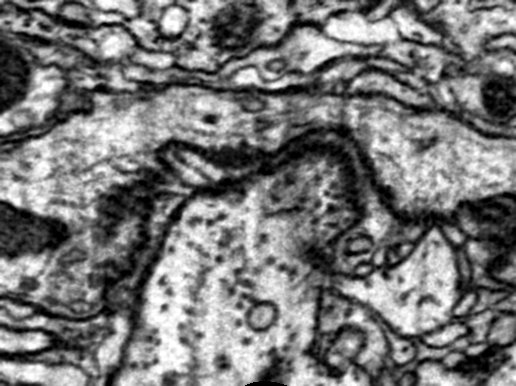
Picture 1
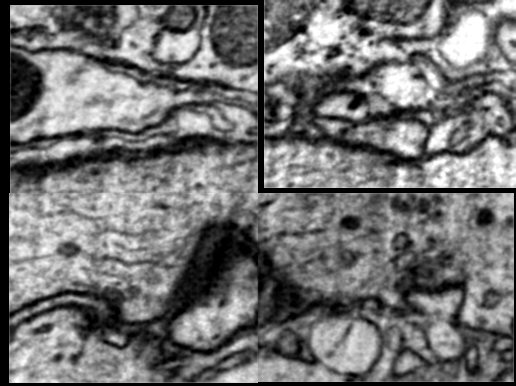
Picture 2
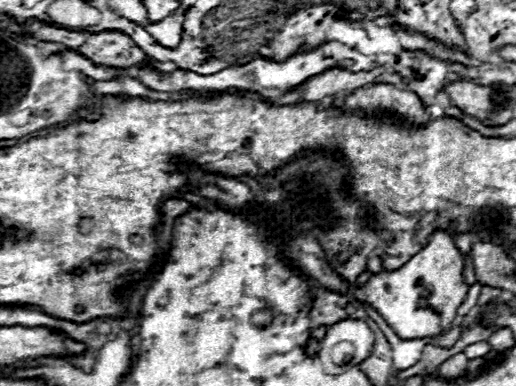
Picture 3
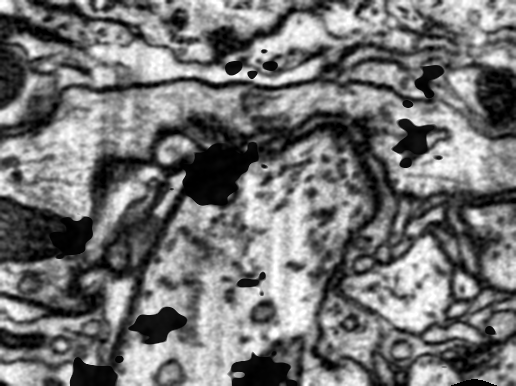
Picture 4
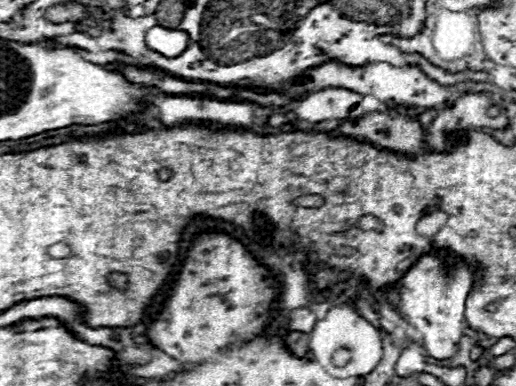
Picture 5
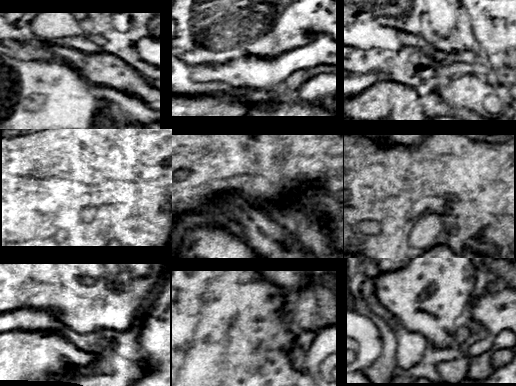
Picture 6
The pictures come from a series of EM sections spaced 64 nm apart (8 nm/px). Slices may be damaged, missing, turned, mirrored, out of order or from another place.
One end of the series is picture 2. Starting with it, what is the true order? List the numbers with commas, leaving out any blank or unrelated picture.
2, 5, 6, 3, 1, 4

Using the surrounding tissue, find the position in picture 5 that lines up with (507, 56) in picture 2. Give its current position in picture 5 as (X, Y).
(501, 62)

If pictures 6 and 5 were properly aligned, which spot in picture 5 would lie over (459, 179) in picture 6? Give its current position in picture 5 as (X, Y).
(462, 174)

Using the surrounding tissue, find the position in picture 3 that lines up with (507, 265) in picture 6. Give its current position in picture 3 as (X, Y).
(505, 269)

